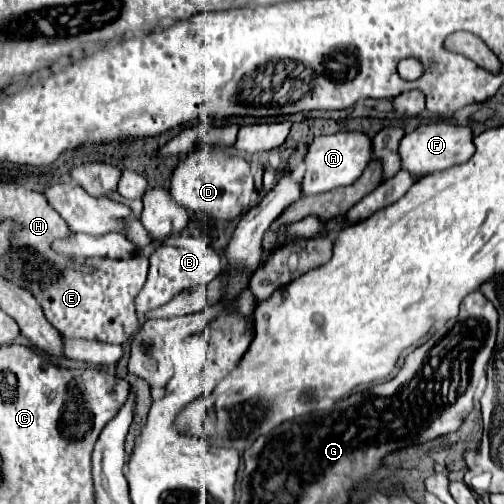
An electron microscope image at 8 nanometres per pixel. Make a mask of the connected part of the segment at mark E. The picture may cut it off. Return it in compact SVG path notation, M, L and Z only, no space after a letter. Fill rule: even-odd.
M142 252L128 260L106 260L106 258L86 258L88 266L94 268L92 274L78 274L68 270L50 288L42 290L42 308L46 320L70 340L96 340L108 344L126 344L140 330L140 318L136 312L136 296L146 284L148 258Z

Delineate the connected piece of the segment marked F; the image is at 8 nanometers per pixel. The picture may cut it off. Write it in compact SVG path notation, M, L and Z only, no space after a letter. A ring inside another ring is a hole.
M434 122L434 124L420 124L414 132L406 134L400 142L398 154L400 154L400 168L410 172L412 176L422 178L424 174L442 172L446 168L452 168L456 164L464 164L470 160L474 152L472 144L472 130L468 126L454 126L448 122Z

